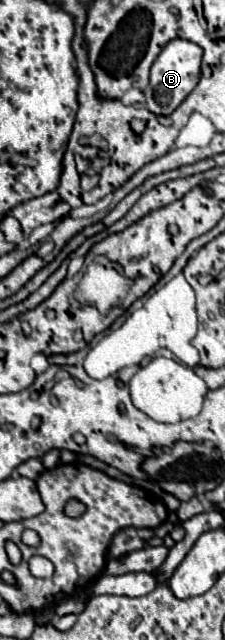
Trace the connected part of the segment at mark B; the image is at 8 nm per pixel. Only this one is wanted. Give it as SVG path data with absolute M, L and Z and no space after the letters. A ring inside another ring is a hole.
M173 39L171 43L167 43L161 51L161 55L157 57L157 61L151 67L151 81L147 85L147 89L143 91L147 97L147 109L155 115L171 115L183 101L185 97L195 89L197 81L199 81L199 67L201 67L201 47L185 41L185 39Z

